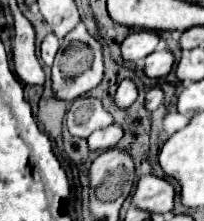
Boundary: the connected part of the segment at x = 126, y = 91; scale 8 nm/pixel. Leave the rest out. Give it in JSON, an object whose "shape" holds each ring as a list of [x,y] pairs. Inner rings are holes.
{"shape":[[[124,79],[124,81],[118,85],[118,89],[116,89],[112,101],[114,101],[114,105],[116,105],[118,109],[128,111],[130,105],[136,101],[136,97],[138,97],[136,85],[134,85],[130,79]]]}

